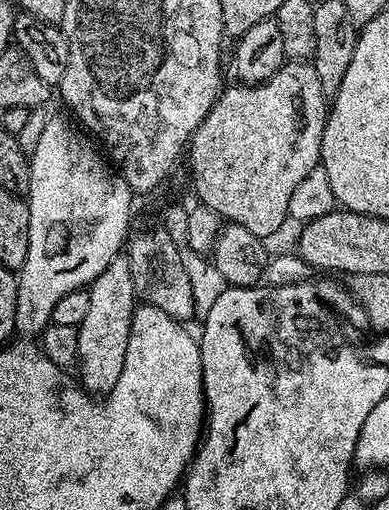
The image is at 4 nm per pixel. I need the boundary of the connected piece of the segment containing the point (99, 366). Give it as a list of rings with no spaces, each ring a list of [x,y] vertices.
[[[126,255],[115,256],[104,272],[90,283],[87,293],[89,311],[85,313],[85,322],[81,322],[77,329],[77,369],[80,372],[77,380],[88,393],[105,394],[115,385],[117,378],[121,378],[125,350],[129,350],[129,330],[137,307],[131,263]]]

